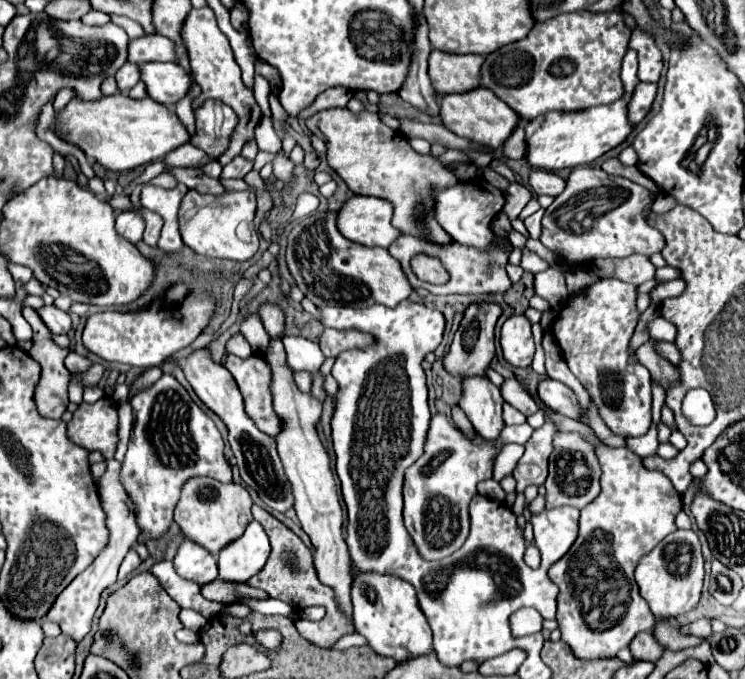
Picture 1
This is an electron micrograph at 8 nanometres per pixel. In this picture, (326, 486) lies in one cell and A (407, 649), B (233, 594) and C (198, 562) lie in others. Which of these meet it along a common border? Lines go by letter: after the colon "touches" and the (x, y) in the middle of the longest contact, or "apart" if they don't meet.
A: touches (351, 597)
B: apart
C: apart

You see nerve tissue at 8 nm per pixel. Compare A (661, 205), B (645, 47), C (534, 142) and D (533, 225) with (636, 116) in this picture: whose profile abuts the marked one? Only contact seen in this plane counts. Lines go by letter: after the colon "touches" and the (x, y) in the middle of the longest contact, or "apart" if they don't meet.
A: apart
B: touches (647, 81)
C: touches (627, 105)
D: apart

